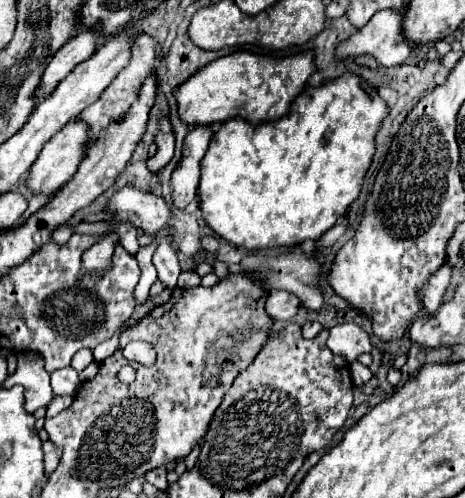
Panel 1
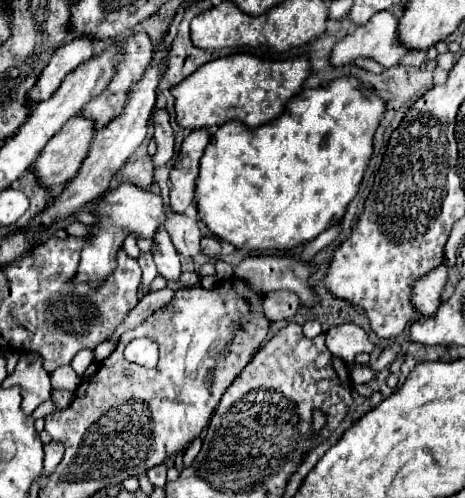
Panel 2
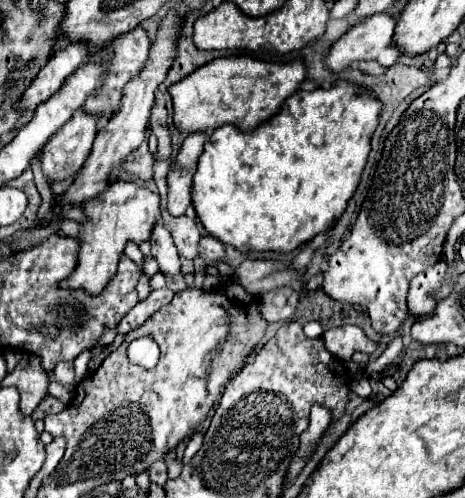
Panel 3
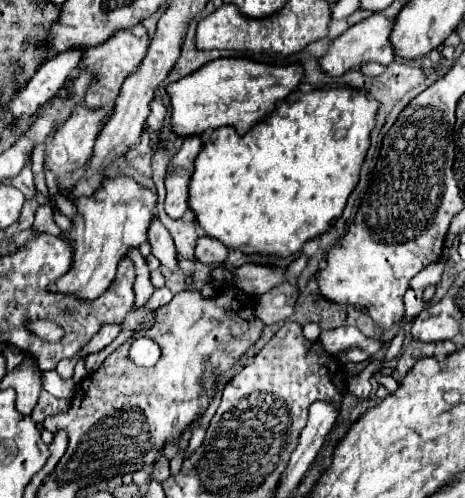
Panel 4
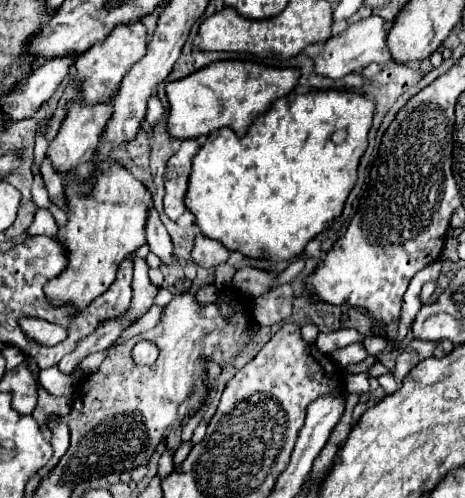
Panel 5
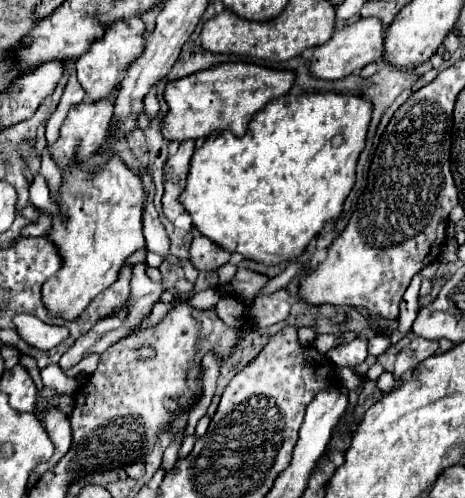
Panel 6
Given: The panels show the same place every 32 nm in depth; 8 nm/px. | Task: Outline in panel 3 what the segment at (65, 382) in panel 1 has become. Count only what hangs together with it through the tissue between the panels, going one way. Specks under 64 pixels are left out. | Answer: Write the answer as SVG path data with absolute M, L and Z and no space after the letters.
M60 362L54 372L60 384L74 384L74 362Z

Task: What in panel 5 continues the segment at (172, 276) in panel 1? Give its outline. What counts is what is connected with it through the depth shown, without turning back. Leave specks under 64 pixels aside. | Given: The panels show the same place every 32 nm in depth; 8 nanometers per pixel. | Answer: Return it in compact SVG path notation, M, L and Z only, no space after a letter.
M150 208L148 212L148 226L146 226L146 242L150 246L150 252L154 252L156 256L160 256L160 260L164 264L172 262L172 240L164 228L164 224L158 218L158 212L154 208Z

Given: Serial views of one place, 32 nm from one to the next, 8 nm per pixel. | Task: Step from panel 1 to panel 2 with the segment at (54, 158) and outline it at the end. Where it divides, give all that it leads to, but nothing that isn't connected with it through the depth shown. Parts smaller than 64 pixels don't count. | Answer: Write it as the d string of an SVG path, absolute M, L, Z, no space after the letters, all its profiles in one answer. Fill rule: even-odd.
M76 114L72 120L68 120L64 124L64 128L56 136L52 136L48 140L48 144L44 146L44 150L40 152L40 156L38 156L36 164L34 164L38 182L42 182L42 186L46 186L50 190L50 188L54 188L58 184L64 184L70 178L74 178L76 172L78 172L78 168L82 166L84 158L88 156L88 150L90 150L94 132L96 132L94 122L88 120L88 118L84 118L82 114ZM66 170L68 170L68 174L66 174Z

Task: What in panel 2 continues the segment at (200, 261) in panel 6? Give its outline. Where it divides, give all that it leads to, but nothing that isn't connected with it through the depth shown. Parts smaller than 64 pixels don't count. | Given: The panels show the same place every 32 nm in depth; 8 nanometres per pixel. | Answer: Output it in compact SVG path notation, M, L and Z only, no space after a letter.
M206 236L206 238L202 238L200 248L202 248L202 254L206 254L208 258L212 258L212 260L218 260L220 258L220 250L222 250L220 240L216 240L212 236Z

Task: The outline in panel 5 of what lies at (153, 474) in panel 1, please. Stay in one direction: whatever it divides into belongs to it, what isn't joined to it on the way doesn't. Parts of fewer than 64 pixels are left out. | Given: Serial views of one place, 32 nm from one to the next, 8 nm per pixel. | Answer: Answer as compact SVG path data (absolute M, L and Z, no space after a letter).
M166 450L166 452L162 454L162 458L160 458L158 474L160 474L162 478L166 478L168 472L172 472L172 470L174 470L174 452L172 452L172 450Z

